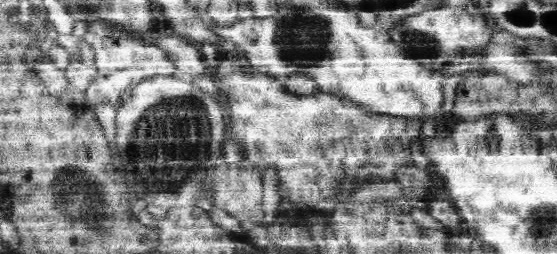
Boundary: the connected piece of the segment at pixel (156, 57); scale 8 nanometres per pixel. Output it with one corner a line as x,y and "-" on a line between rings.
106,22
89,23
88,31
84,35
84,39
95,49
95,62
98,66
97,76
86,87
85,103
87,105
112,104
117,106
118,97
126,87
130,87
132,83
140,83
140,80
146,77
154,77
156,73
177,77
175,57
172,57
171,51
166,51
167,47
164,47
162,43
134,41
118,29
114,33
109,29
110,26

